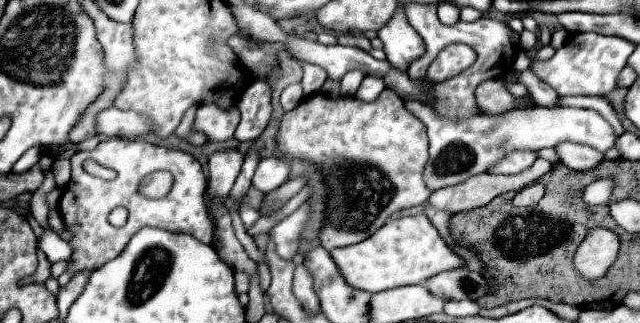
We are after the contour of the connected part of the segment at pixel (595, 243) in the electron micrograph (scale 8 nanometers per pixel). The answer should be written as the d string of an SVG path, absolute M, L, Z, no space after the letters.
M591 228L579 244L583 252L575 252L574 268L580 275L594 281L602 278L619 254L619 238L607 228Z

